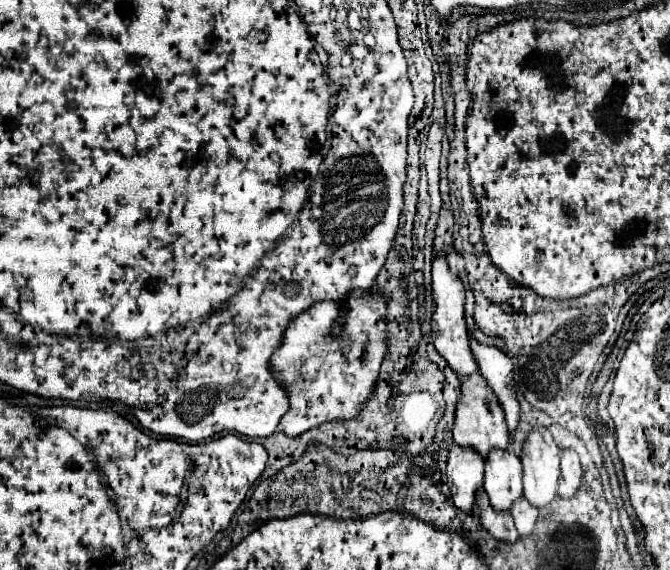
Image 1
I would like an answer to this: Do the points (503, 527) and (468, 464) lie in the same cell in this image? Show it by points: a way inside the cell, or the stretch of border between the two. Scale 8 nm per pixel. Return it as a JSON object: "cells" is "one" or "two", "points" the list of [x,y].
{"cells":"two","points":[[474,514],[476,505],[476,494],[479,493],[479,489],[483,487]]}

